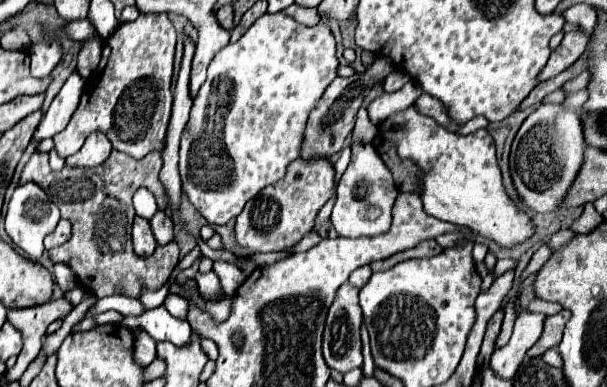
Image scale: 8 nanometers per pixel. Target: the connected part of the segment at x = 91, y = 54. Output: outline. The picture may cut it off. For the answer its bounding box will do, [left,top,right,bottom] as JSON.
[77,34,102,80]

